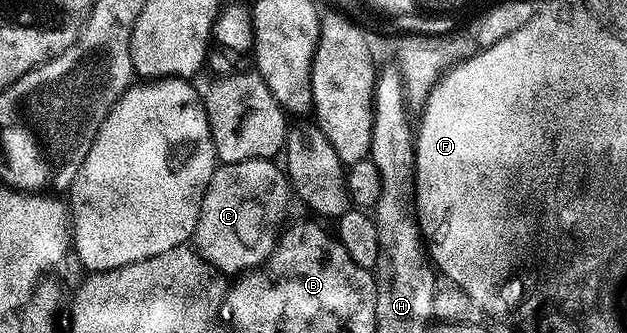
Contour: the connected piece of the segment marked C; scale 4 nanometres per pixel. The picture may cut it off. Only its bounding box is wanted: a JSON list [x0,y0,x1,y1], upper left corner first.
[195,159,291,275]

